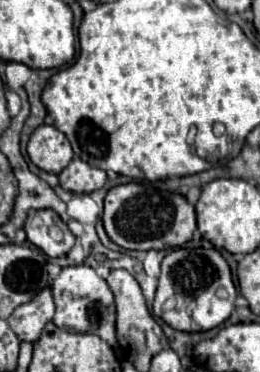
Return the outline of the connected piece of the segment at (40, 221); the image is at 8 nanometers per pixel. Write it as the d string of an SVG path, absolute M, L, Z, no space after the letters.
M51 209L29 213L25 221L25 233L27 239L49 257L63 257L75 245L75 235Z

